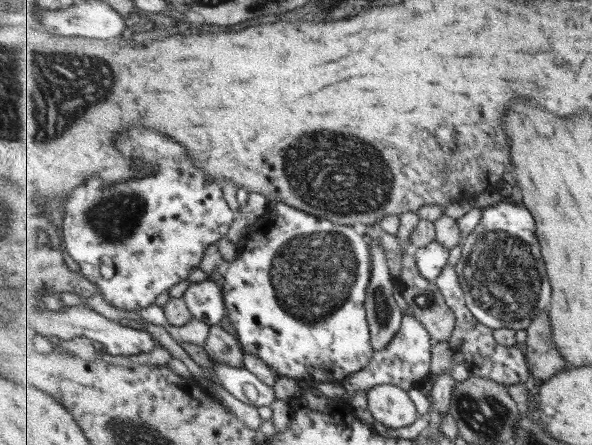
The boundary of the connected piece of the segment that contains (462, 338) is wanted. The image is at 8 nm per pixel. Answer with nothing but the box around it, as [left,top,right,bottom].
[434,264,531,386]

